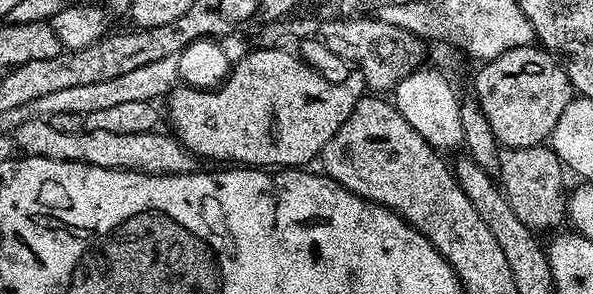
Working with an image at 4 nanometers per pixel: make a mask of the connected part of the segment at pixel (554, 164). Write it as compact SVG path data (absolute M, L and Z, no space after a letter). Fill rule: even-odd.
M543 143L532 147L520 147L519 149L502 149L500 152L500 188L504 192L512 211L520 221L527 225L530 230L559 228L561 221L565 222L568 217L568 193L562 190L562 173L564 166L562 161L555 155L549 144Z

